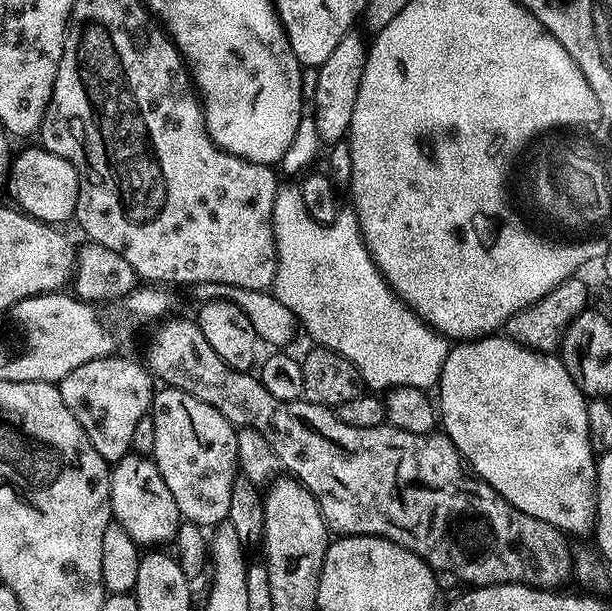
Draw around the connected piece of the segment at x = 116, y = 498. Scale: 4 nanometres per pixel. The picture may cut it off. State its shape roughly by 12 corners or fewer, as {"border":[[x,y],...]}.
{"border":[[156,462],[112,463],[112,521],[141,548],[172,543],[183,521]]}

